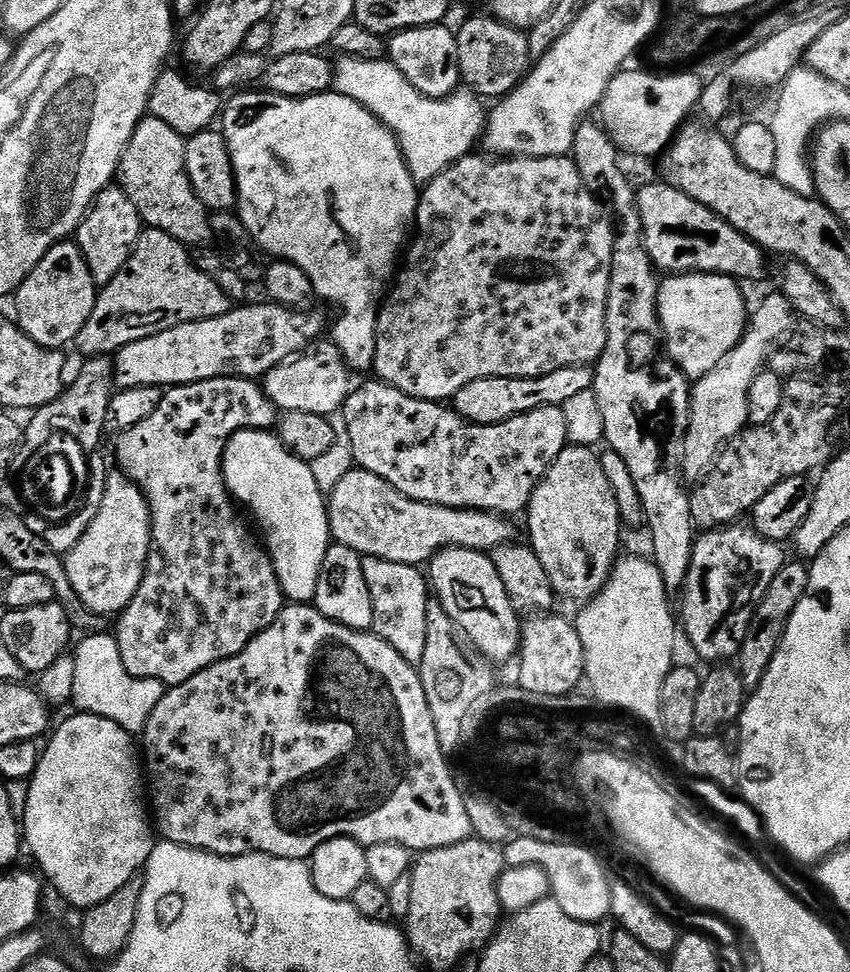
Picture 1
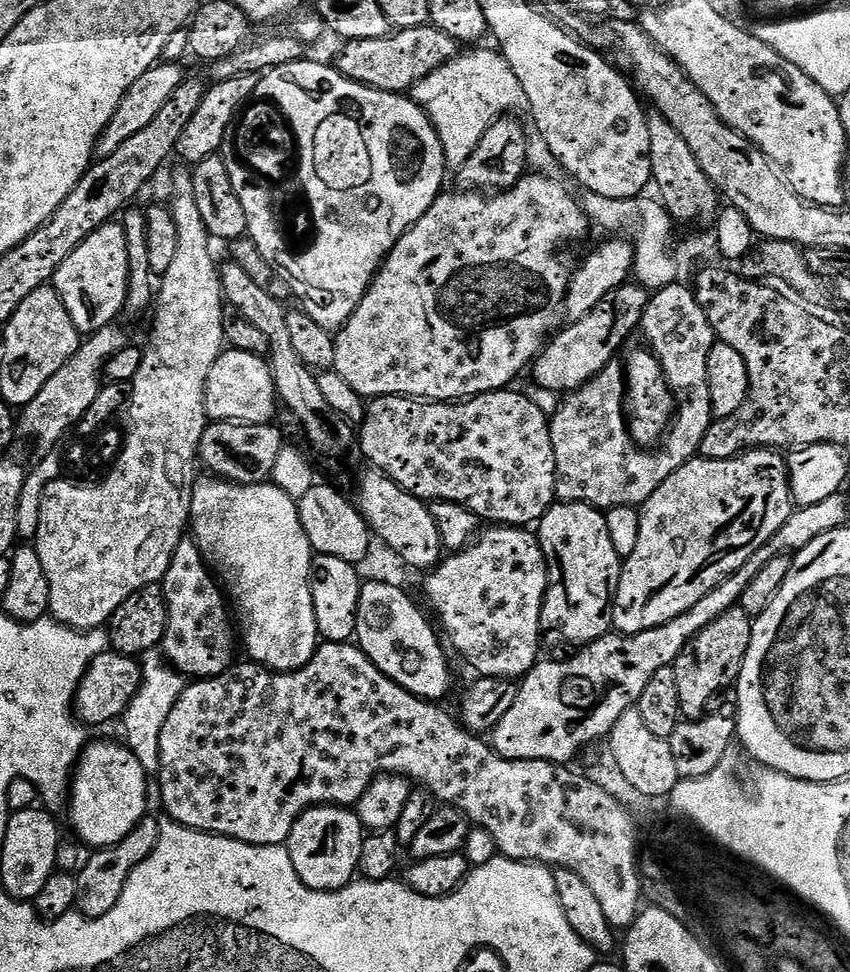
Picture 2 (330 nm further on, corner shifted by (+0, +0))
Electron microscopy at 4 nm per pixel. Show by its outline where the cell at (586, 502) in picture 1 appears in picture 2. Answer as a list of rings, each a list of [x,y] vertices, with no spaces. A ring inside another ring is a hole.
[[[557,502],[538,522],[538,535],[548,563],[548,589],[540,615],[545,633],[557,632],[575,646],[592,644],[613,631],[612,603],[618,590],[622,557],[610,542],[606,515],[589,504]]]

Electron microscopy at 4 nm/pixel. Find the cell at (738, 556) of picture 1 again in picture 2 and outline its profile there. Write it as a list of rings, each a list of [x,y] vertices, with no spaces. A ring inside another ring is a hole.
[[[754,448],[729,460],[691,460],[670,474],[639,509],[638,546],[634,546],[634,554],[622,560],[618,590],[612,603],[613,629],[621,636],[633,636],[662,626],[670,618],[678,618],[678,614],[686,614],[694,602],[702,602],[714,586],[745,564],[754,550],[766,546],[786,526],[786,518],[793,511],[788,466],[779,451]]]

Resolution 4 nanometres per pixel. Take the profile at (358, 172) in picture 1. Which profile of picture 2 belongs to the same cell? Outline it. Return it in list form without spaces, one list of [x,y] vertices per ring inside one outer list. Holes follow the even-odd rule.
[[[305,58],[298,62],[290,62],[286,66],[271,68],[260,76],[254,94],[244,105],[238,123],[230,133],[230,139],[223,153],[226,170],[230,170],[230,182],[234,186],[234,194],[238,194],[238,202],[242,202],[242,210],[246,210],[248,236],[258,246],[262,258],[270,262],[270,266],[290,286],[293,297],[301,300],[302,310],[318,326],[329,330],[343,328],[345,322],[354,314],[358,302],[372,285],[372,279],[380,270],[380,265],[394,250],[394,246],[430,210],[430,206],[440,197],[444,184],[444,151],[440,135],[434,130],[430,118],[416,105],[411,95],[398,92],[383,92],[374,90],[365,84],[346,78],[331,63],[319,64],[313,58]]]

